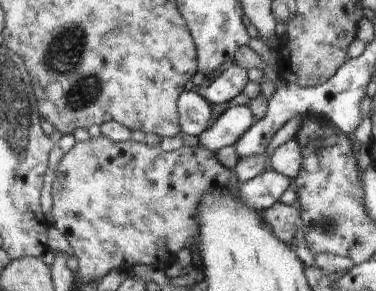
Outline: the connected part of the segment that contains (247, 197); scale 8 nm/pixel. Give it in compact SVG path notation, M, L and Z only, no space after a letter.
M271 168L239 185L240 200L252 210L263 211L276 204L288 186L290 179Z

